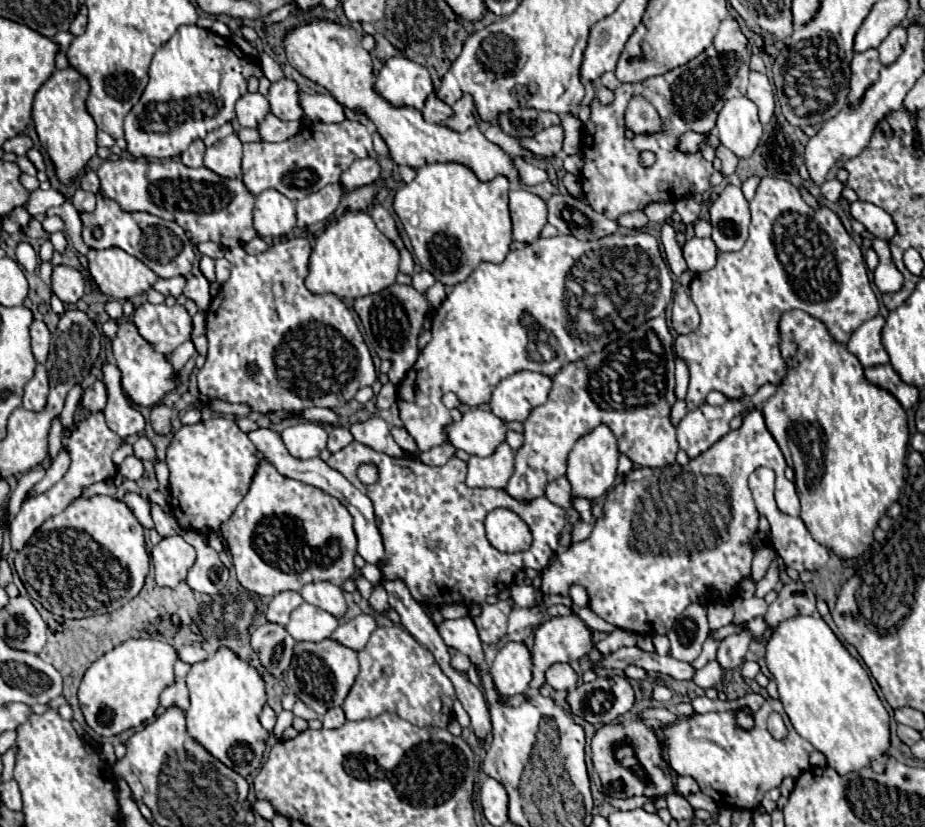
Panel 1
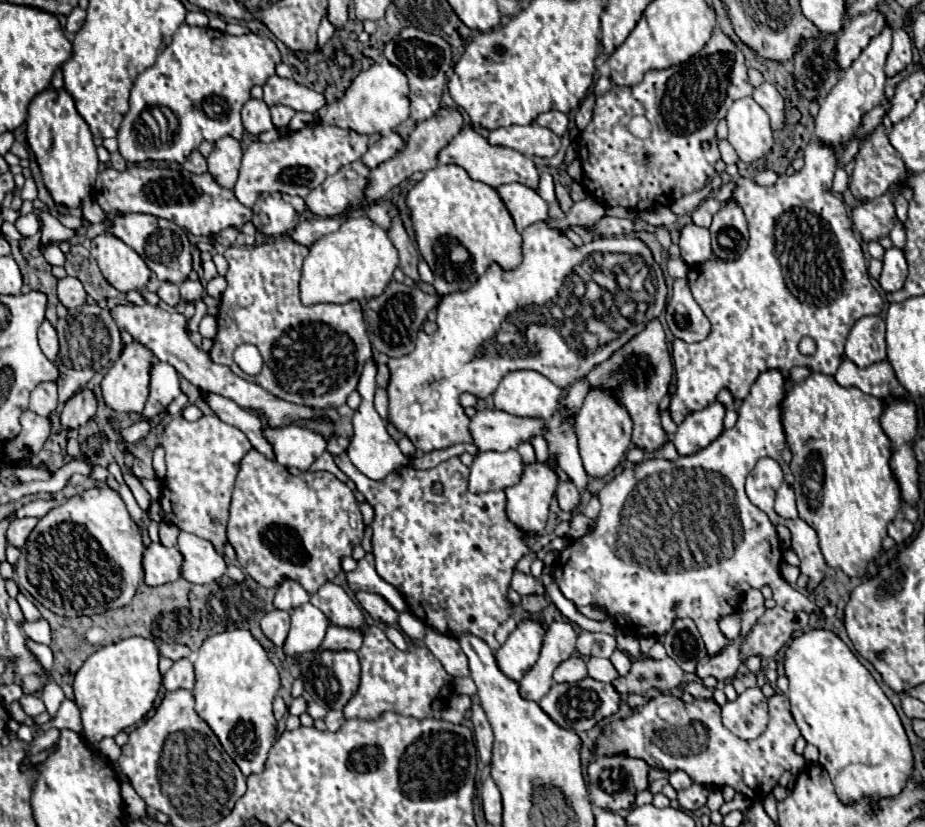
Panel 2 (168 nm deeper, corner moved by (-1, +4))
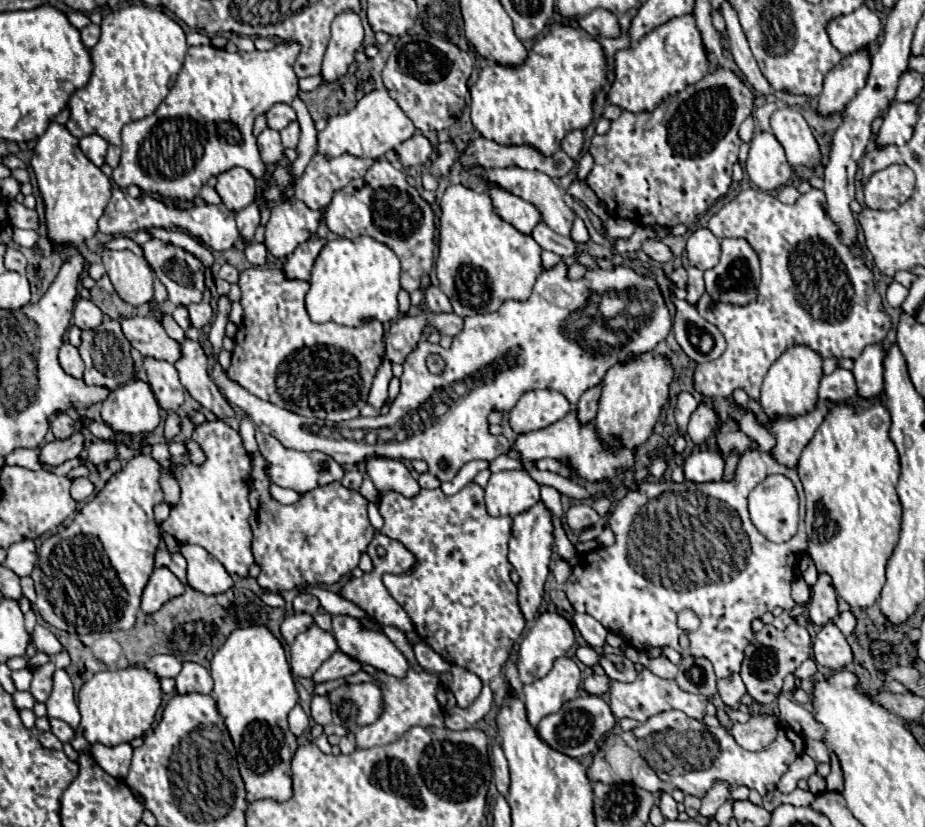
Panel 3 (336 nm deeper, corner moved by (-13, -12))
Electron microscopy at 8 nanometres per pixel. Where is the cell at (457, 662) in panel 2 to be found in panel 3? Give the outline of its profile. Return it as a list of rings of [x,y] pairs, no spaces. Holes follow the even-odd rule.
[[[456,664],[450,666],[450,674],[452,674],[450,692],[454,694],[458,706],[462,706],[462,708],[470,706],[478,698],[480,690],[482,690],[480,678],[476,674],[468,672],[466,668],[458,668]]]

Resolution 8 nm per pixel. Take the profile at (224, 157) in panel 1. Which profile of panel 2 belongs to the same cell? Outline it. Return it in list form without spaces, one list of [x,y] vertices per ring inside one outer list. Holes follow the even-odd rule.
[[[226,136],[214,142],[208,156],[208,172],[222,188],[234,188],[242,160],[242,146],[238,140]]]

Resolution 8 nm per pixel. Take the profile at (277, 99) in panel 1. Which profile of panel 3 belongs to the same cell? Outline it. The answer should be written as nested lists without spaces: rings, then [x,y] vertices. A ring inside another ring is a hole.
[[[290,122],[284,130],[280,130],[280,136],[282,136],[282,146],[284,148],[296,148],[298,138],[300,138],[298,122]]]

